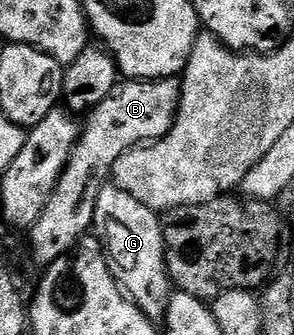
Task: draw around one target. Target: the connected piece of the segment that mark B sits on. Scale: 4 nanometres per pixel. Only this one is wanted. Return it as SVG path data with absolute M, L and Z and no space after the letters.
M162 77L159 81L118 80L111 95L88 114L89 122L84 122L80 130L43 215L27 230L29 253L35 264L48 267L76 249L81 238L93 229L95 203L99 203L99 191L110 184L115 163L125 153L166 137L175 123L180 102L181 83L177 77Z

